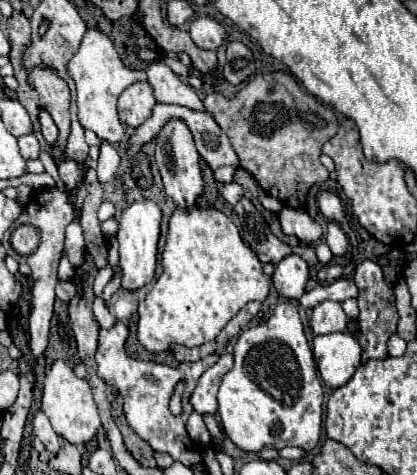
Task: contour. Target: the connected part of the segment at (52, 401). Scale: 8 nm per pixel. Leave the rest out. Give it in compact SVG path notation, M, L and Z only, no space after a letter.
M55 361L53 367L49 369L49 373L45 375L41 409L49 417L55 433L61 435L63 439L67 439L73 445L83 445L83 443L91 441L101 427L97 405L93 401L89 383L85 379L79 379L73 373L73 369L69 365L65 365L63 361Z

